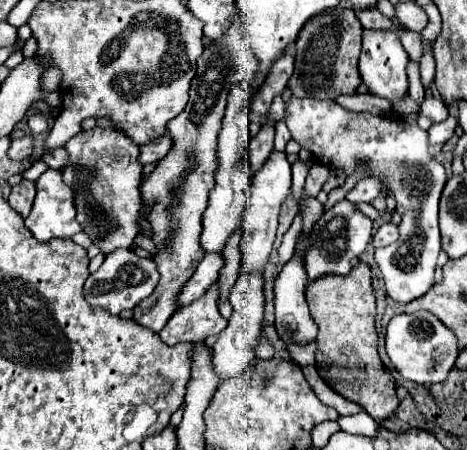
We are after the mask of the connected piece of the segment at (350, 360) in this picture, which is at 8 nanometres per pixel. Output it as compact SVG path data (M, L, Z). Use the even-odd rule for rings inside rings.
M359 262L345 278L333 274L307 286L307 304L311 318L319 326L317 334L317 370L319 376L343 398L359 404L375 422L387 420L399 406L395 382L385 372L377 354L375 332L375 296L371 288L371 270Z

